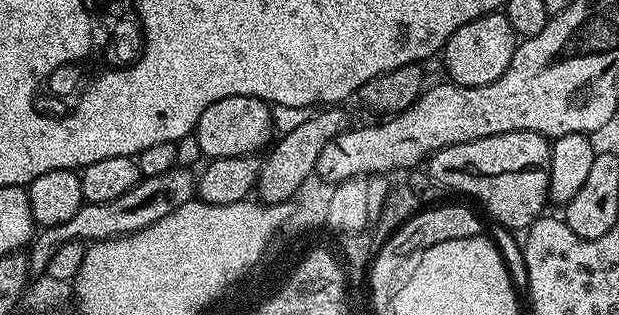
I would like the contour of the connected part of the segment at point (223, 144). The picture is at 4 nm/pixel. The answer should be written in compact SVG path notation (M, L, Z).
M246 95L223 97L223 101L207 105L207 109L203 109L199 117L195 132L204 158L210 160L244 155L256 156L260 147L268 148L275 135L270 108L270 104L264 103L262 99Z

